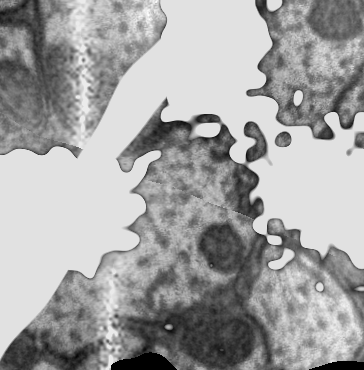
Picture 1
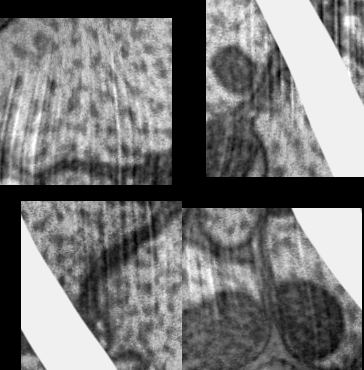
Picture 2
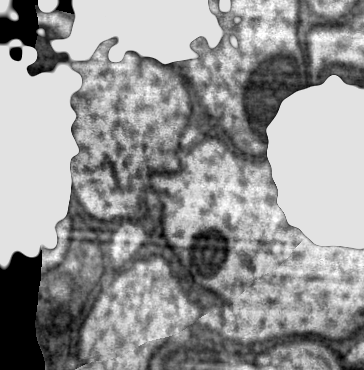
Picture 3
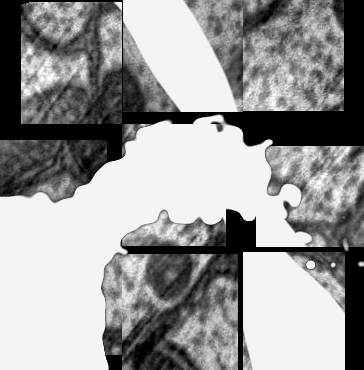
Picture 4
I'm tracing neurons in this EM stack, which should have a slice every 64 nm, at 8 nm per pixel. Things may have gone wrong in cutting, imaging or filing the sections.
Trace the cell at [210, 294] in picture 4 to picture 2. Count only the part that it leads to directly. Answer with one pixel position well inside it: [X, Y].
[311, 156]

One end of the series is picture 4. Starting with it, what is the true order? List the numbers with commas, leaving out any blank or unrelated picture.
4, 3, 1, 2

